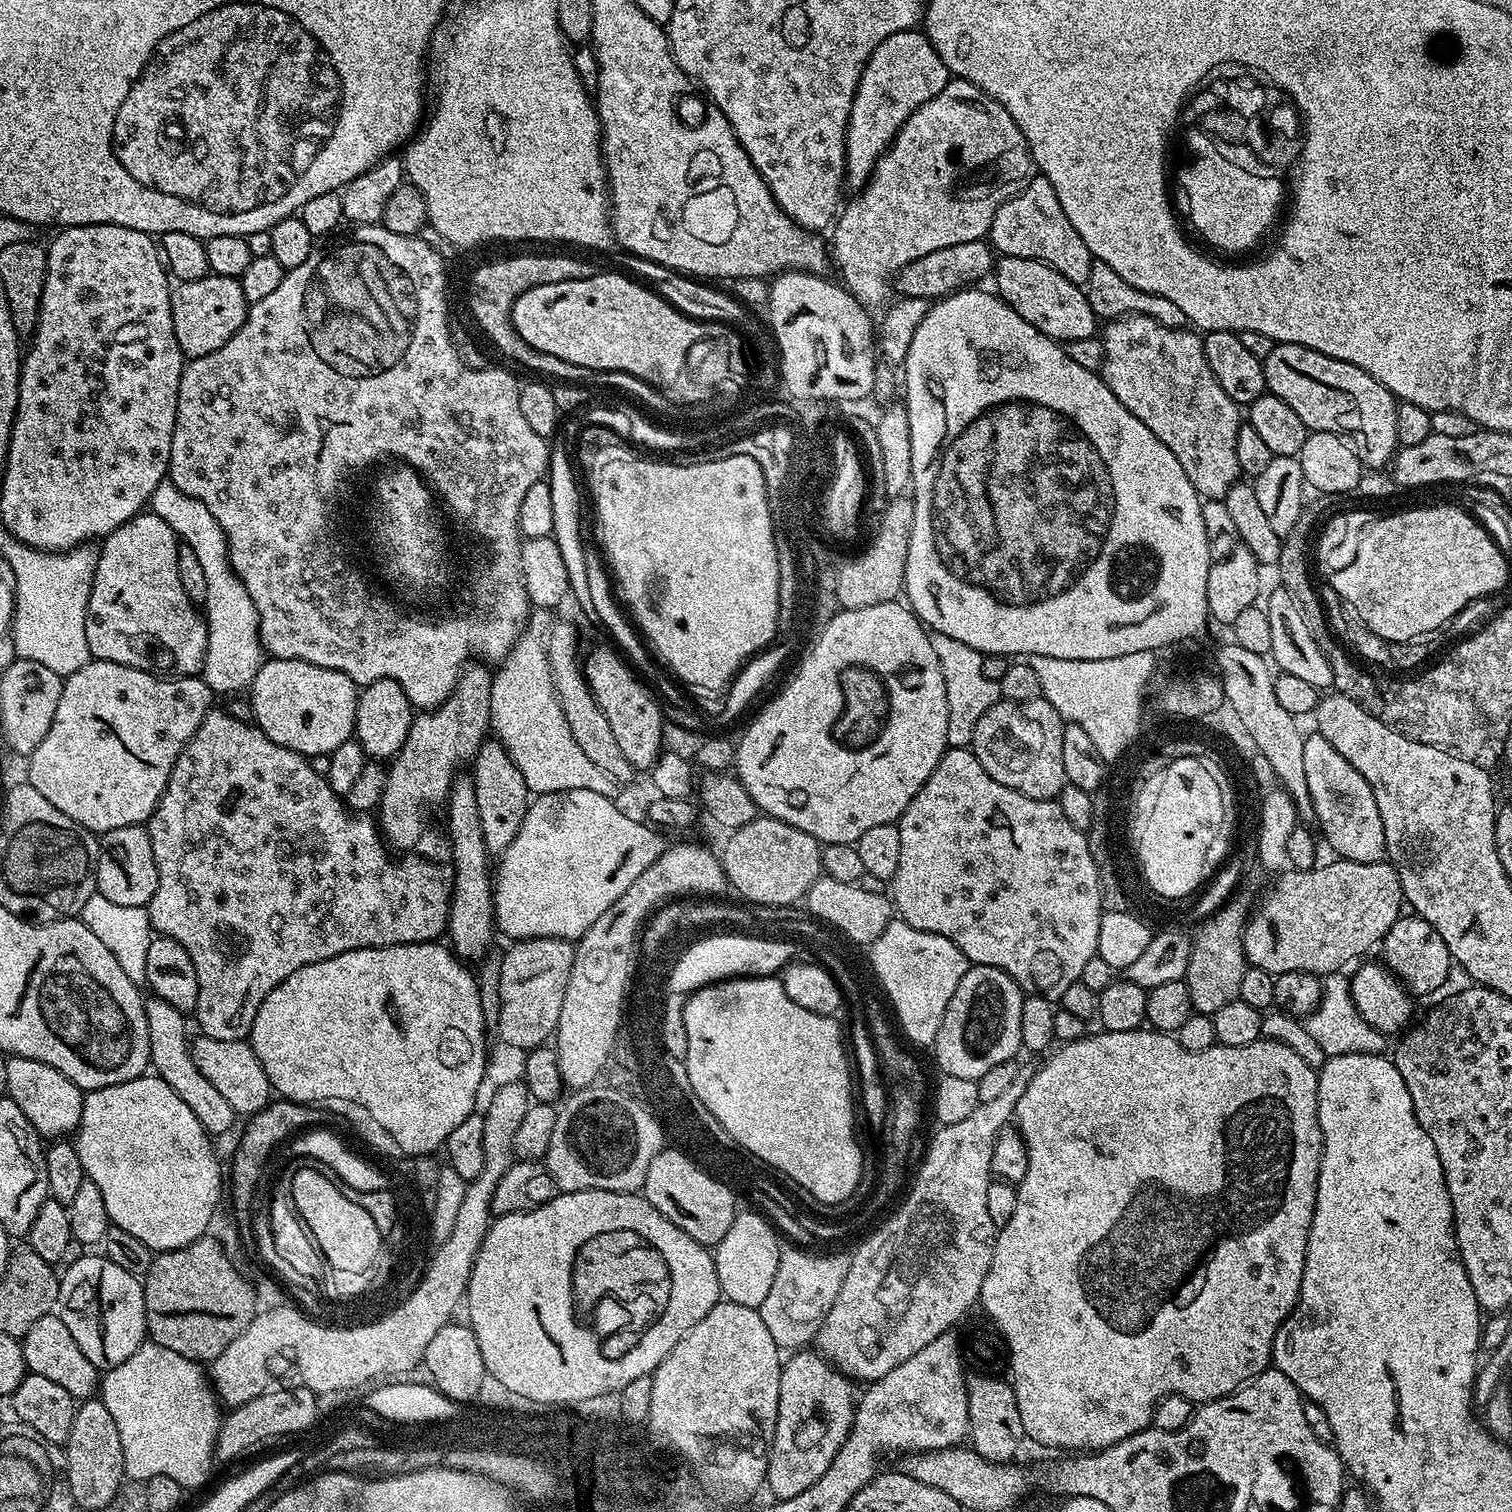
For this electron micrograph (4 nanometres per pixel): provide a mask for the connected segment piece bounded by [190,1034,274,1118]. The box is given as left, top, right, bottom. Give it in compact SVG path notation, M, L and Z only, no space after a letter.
M203 1034L191 1041L192 1057L202 1070L202 1074L230 1102L237 1117L247 1118L262 1110L273 1099L272 1084L266 1078L266 1070L262 1070L262 1062L254 1054L248 1040L222 1042L218 1038L210 1038Z

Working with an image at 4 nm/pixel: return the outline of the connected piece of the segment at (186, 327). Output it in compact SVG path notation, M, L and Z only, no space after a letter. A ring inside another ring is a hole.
M207 275L197 280L181 280L172 288L174 334L185 357L214 354L218 346L226 346L248 316L249 302L235 276Z

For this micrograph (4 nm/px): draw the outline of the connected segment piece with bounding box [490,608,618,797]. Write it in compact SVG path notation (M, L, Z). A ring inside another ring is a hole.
M532 608L524 631L514 642L510 654L501 660L495 669L490 686L490 728L495 739L508 751L514 766L526 778L529 793L545 796L551 792L566 790L594 790L594 794L615 797L618 785L610 774L598 770L590 758L574 742L574 734L570 734L570 726L566 722L566 714L562 714L562 706L556 697L556 687L552 681L552 671L548 661L548 635L554 623L553 613L547 608Z

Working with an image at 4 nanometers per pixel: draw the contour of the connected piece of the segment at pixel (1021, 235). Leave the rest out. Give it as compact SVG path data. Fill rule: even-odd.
M1033 175L1032 181L1020 193L998 206L987 239L1000 256L1040 260L1058 270L1058 274L1070 278L1070 282L1081 286L1088 283L1094 257L1086 242L1082 242L1078 230L1070 226L1070 218L1066 218L1066 210L1062 210L1054 186L1050 186L1044 176Z

